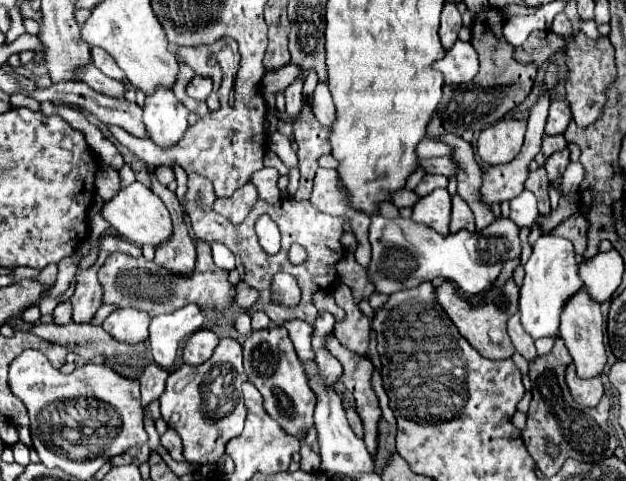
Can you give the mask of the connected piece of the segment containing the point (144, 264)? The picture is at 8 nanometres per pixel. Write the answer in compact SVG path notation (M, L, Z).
M195 239L197 247L197 265L189 279L173 277L169 271L161 271L159 267L153 267L151 261L145 261L143 257L127 257L123 253L113 253L105 265L99 269L99 281L105 291L105 303L115 303L117 307L135 307L139 311L145 311L149 317L161 315L161 313L173 313L175 309L197 303L199 307L209 309L227 309L233 303L233 291L235 287L227 281L227 271L217 269L217 265L211 259L211 247L207 243L201 243Z

